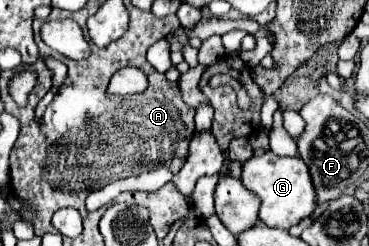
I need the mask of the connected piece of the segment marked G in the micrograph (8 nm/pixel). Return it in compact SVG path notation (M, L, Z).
M273 152L253 156L243 164L241 182L247 190L261 198L259 220L269 228L289 230L291 226L299 224L301 218L311 216L315 210L315 190L311 184L311 176L307 172L307 164L303 164L299 156L275 156Z

